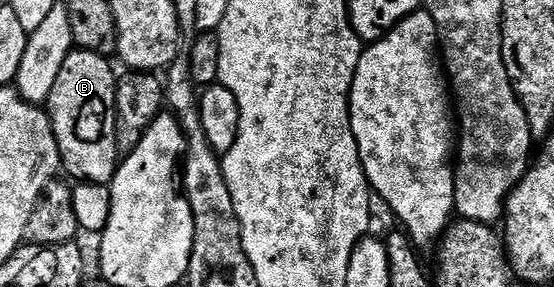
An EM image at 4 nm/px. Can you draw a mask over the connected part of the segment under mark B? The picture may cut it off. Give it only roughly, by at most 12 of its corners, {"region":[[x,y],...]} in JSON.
{"region":[[76,48],[45,104],[62,168],[110,186],[117,73]]}

